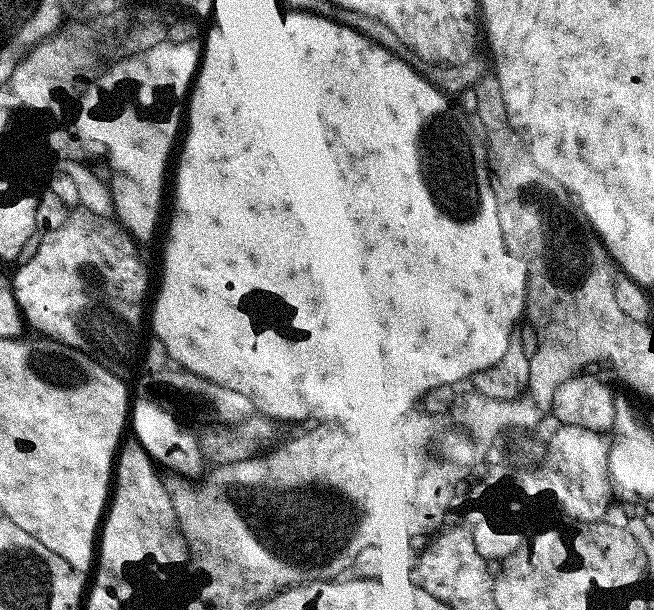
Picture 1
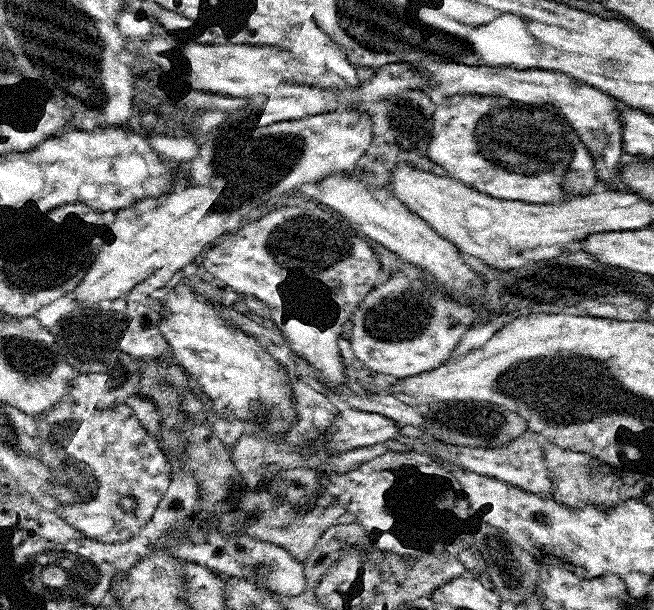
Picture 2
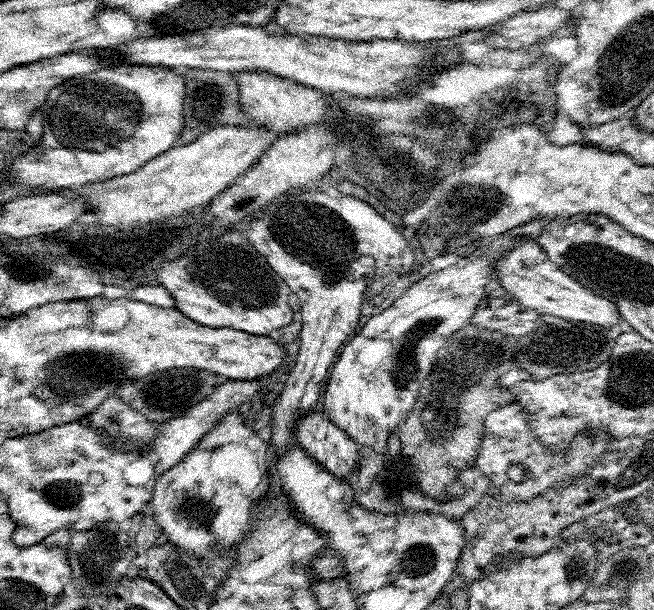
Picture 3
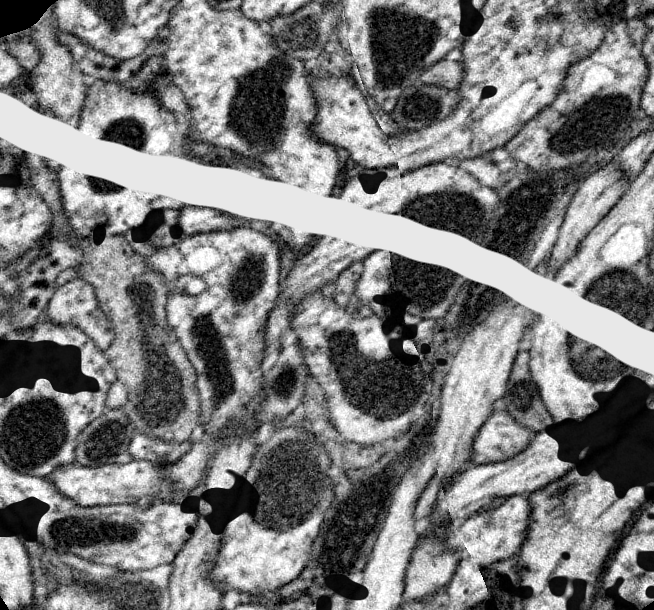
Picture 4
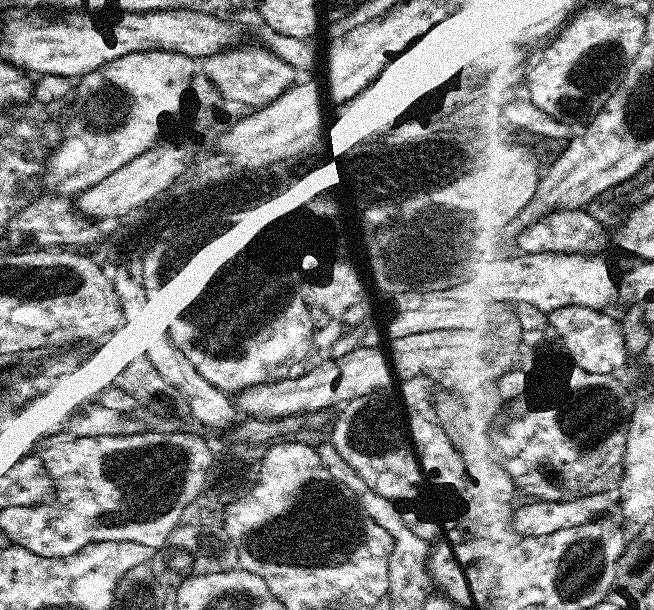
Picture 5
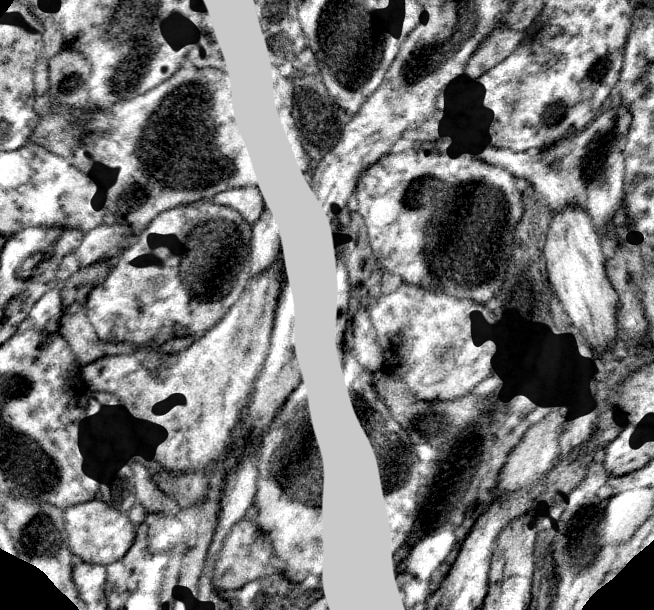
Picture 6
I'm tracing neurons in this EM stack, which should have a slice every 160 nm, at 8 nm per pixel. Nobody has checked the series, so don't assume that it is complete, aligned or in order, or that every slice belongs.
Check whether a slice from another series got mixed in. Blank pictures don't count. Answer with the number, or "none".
1

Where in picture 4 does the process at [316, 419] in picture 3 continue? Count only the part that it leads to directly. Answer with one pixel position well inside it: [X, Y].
[203, 219]

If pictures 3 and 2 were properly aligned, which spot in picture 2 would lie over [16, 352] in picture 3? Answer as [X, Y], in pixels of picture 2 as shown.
[624, 359]

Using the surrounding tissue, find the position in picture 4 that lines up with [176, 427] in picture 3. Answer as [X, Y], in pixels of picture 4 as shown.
[380, 87]

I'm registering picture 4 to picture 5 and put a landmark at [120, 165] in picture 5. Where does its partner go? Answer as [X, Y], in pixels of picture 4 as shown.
[580, 272]

